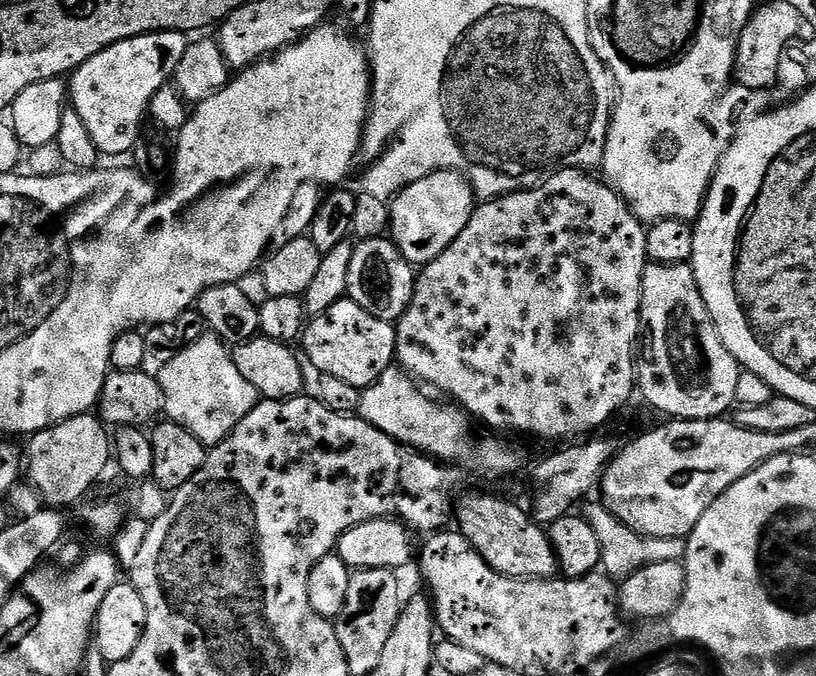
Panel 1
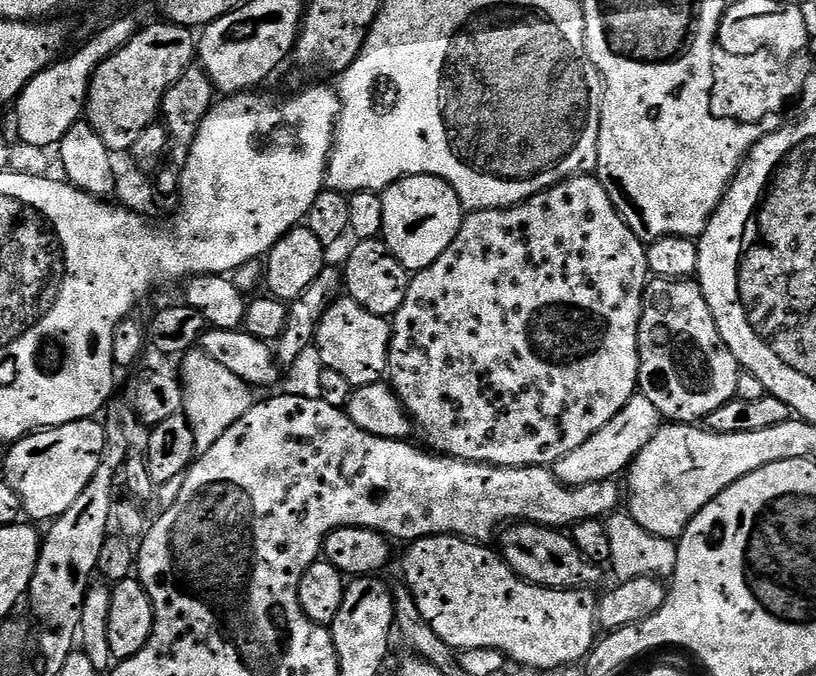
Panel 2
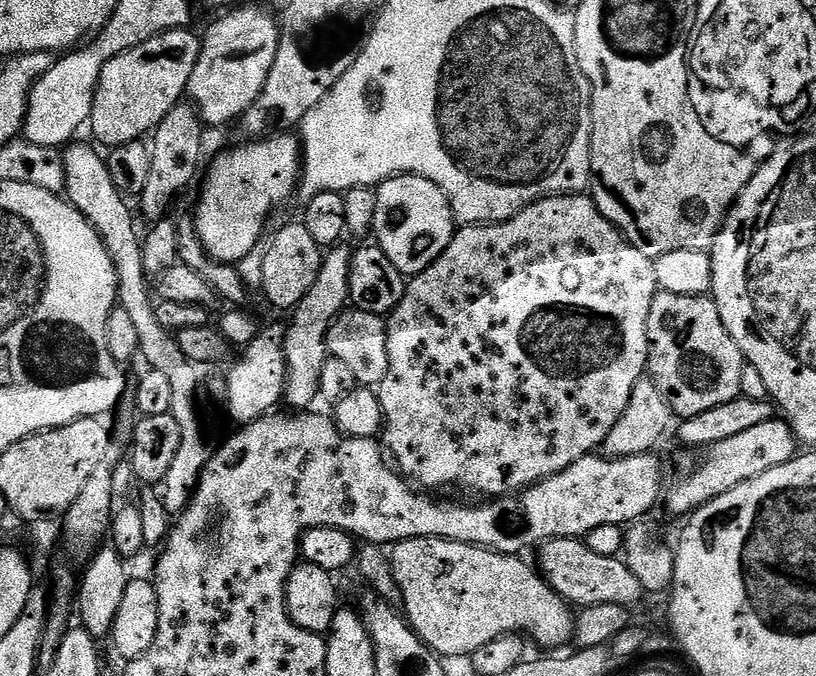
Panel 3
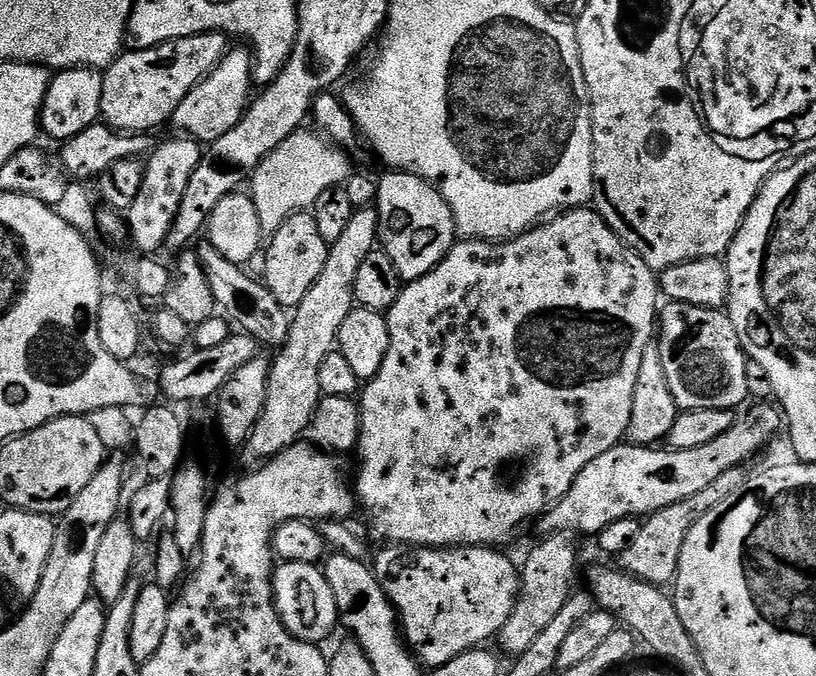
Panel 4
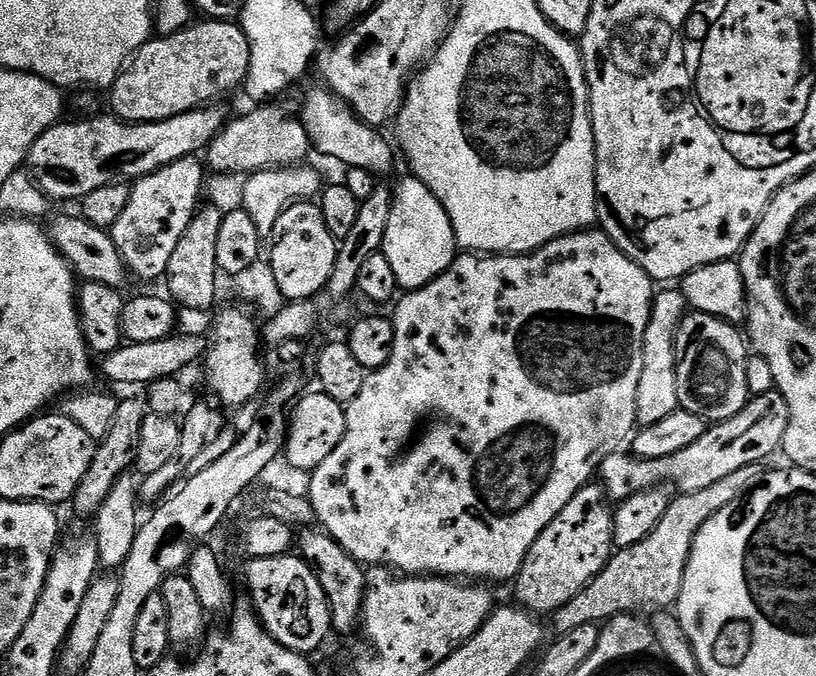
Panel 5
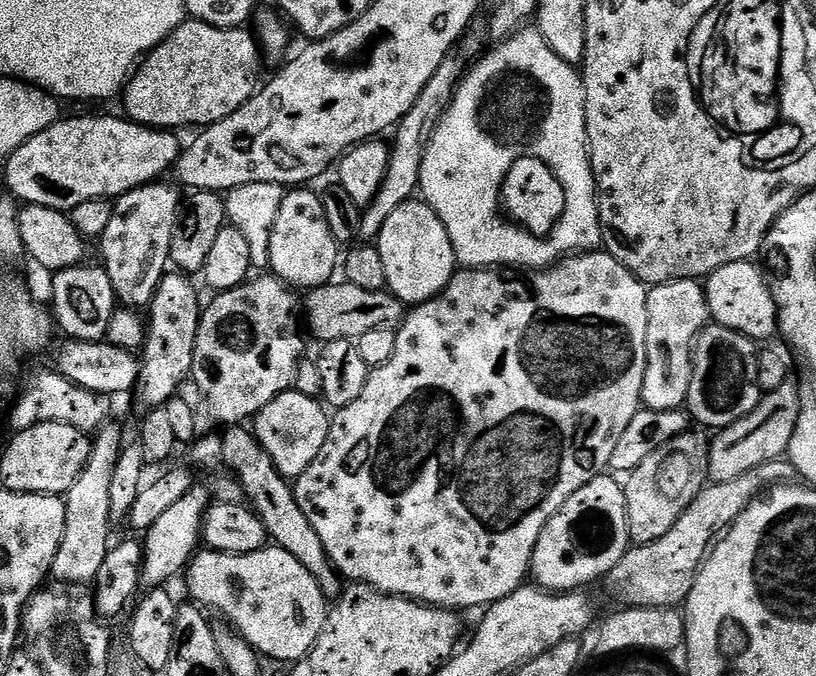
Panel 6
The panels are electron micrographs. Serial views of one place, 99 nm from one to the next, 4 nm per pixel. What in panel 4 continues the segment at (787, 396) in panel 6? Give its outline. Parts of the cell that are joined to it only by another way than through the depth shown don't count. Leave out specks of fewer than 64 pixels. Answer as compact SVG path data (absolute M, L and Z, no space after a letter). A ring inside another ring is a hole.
M756 402L752 409L736 420L724 434L718 434L706 446L694 450L669 450L664 446L641 446L631 442L615 444L606 454L598 454L576 478L568 493L543 513L539 521L544 534L585 532L595 537L610 522L647 518L674 502L698 494L726 470L741 467L776 431L782 428L782 412L775 403Z

